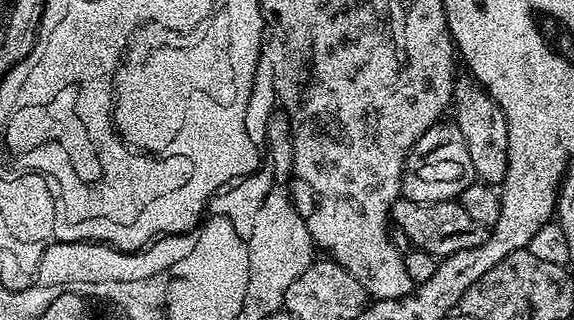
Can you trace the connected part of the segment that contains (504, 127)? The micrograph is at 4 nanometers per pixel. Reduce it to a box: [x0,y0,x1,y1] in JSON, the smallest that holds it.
[453,78,509,185]

